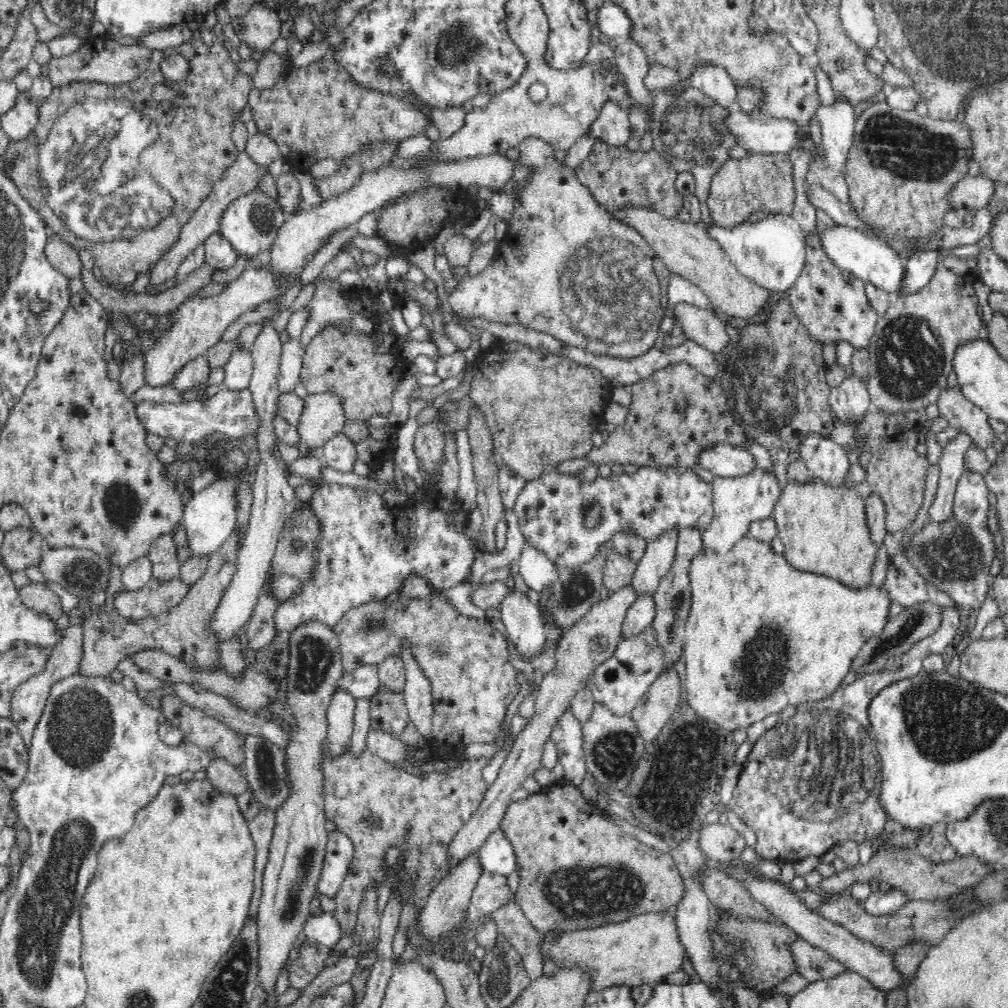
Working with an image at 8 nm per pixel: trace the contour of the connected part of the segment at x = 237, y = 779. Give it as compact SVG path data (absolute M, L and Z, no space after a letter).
M214 757L206 768L207 777L215 787L224 793L238 796L248 790L245 775L224 757Z

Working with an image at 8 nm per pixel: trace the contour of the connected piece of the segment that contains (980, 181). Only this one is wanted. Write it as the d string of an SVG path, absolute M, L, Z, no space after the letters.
M968 174L962 180L959 180L956 188L952 190L952 203L959 210L965 208L972 212L978 212L988 206L996 196L997 183L994 179L982 174L977 176Z

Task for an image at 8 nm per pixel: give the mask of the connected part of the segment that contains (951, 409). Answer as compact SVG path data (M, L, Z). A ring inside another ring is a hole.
M960 384L945 387L938 396L937 404L950 429L970 433L970 438L982 450L992 445L994 432L988 426L987 414L967 400Z

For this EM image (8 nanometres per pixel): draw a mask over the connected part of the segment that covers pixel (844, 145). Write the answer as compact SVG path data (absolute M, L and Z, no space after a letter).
M842 96L832 106L818 106L815 114L822 129L824 160L833 176L845 174L854 138L854 106Z

